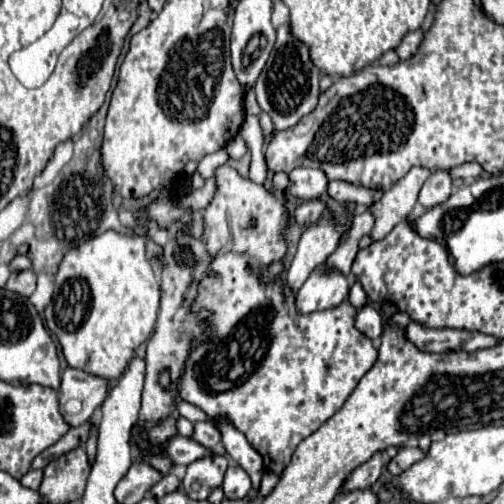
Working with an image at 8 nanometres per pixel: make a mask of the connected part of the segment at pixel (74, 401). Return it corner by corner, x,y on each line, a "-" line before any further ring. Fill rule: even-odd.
67,368
61,374
59,402
63,418
69,426
85,424
97,406
103,404
109,392
109,382
101,376
87,374
83,370

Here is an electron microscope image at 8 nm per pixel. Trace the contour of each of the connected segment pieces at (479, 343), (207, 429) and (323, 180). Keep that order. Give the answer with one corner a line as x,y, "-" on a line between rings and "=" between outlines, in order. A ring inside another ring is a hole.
411,322
405,328
407,338
423,352
475,352
493,348
499,340
495,336
483,336
483,332
467,332
455,328
423,328
423,324
=
197,422
195,424
193,440
197,440
199,444
203,444
203,446
207,446
211,450
219,450
221,452
221,448
223,448
223,444
221,444
221,432
211,422
=
295,168
289,174
289,180
291,180
289,192
301,200
317,200
327,192
329,186
327,174
315,168

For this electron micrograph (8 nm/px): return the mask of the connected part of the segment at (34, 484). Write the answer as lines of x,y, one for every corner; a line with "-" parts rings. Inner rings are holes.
29,470
23,478
21,478
21,484
25,488
31,488
31,490
37,490
39,484
43,480
43,470

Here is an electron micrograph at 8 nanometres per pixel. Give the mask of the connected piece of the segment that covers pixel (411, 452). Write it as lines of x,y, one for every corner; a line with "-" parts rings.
401,446
401,450
397,452
397,456
389,462
387,470
393,474
393,476
399,476
401,472
405,472
407,468
411,468
411,464
423,460
423,452
419,448
411,448
411,446

